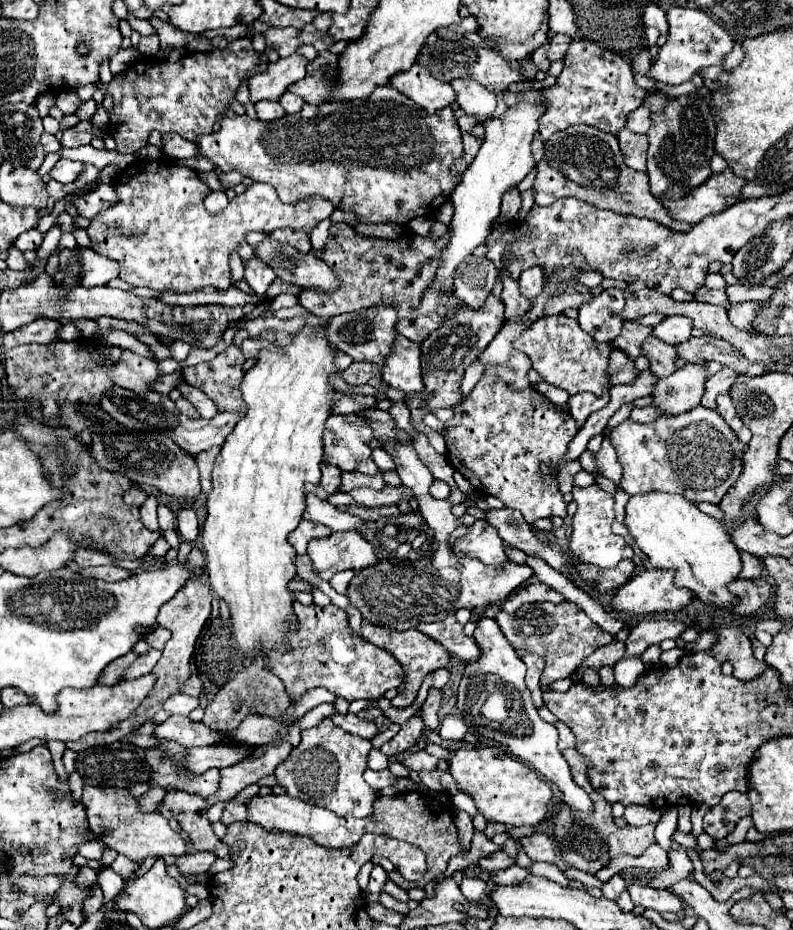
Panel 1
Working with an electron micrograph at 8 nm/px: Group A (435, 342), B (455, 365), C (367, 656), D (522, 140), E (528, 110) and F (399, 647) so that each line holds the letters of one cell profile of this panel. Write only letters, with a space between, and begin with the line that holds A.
A B
C
D E
F

